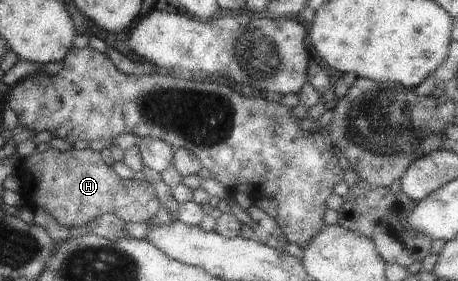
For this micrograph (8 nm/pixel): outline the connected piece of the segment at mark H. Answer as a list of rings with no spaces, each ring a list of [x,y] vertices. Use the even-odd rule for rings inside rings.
[[[71,148],[64,152],[53,152],[51,149],[42,153],[33,153],[30,157],[21,159],[19,170],[21,178],[22,197],[28,199],[24,203],[32,204],[32,207],[42,204],[62,225],[66,227],[81,226],[91,222],[94,218],[106,214],[112,214],[125,222],[150,222],[150,220],[160,211],[160,202],[149,181],[120,179],[114,173],[112,166],[108,167],[98,151],[86,148],[77,150]]]

